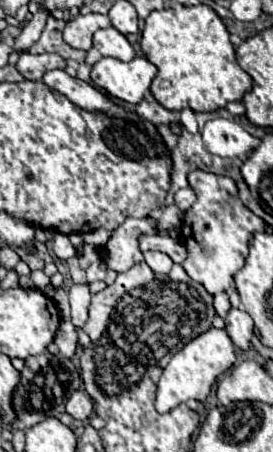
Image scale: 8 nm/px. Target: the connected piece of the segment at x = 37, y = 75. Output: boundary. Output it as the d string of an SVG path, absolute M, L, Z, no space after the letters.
M20 52L20 60L16 64L16 70L26 78L26 80L40 80L46 70L54 68L64 68L66 62L58 54L30 54L30 52Z

